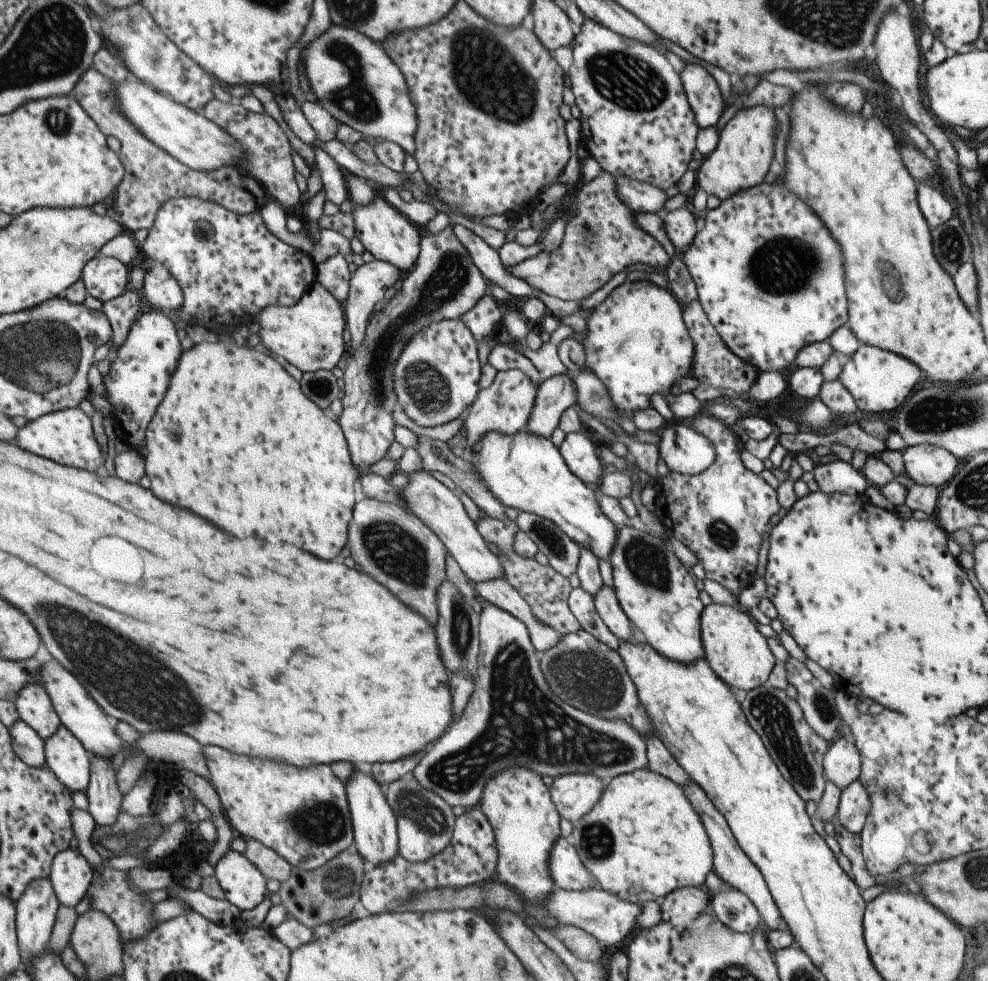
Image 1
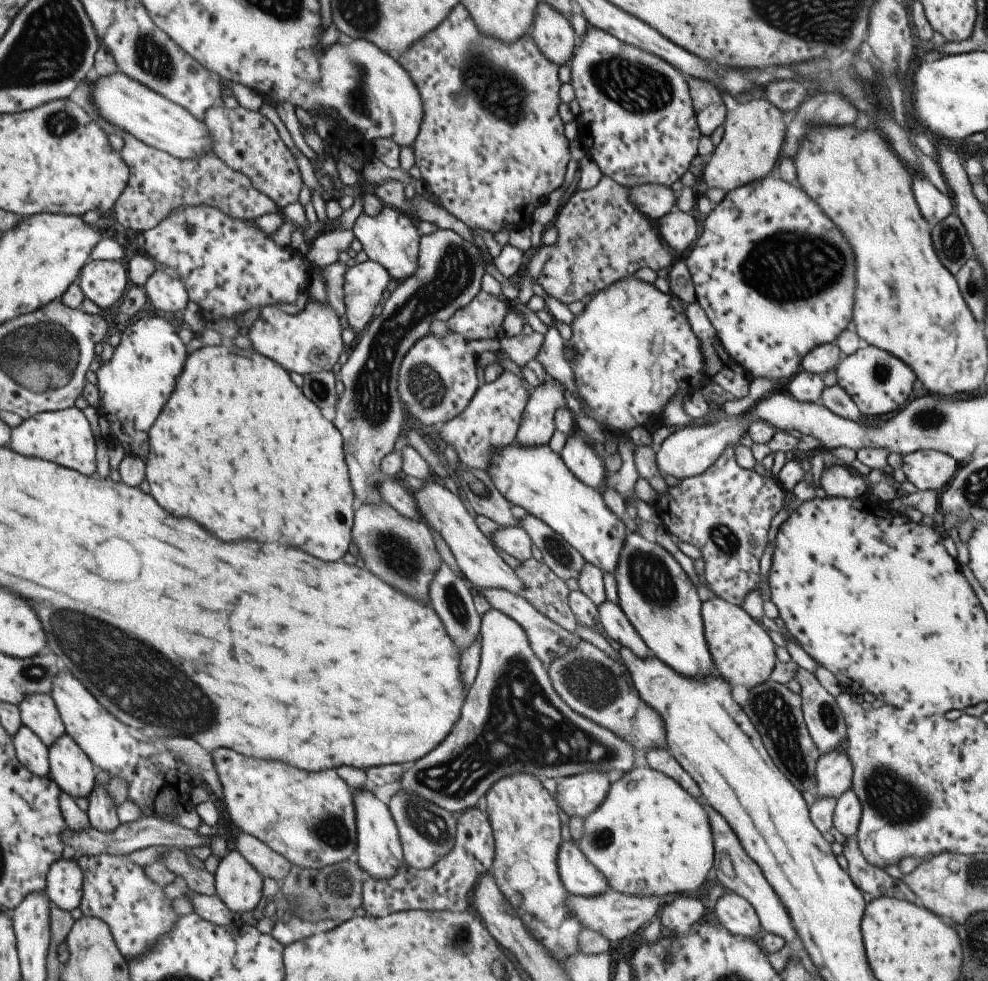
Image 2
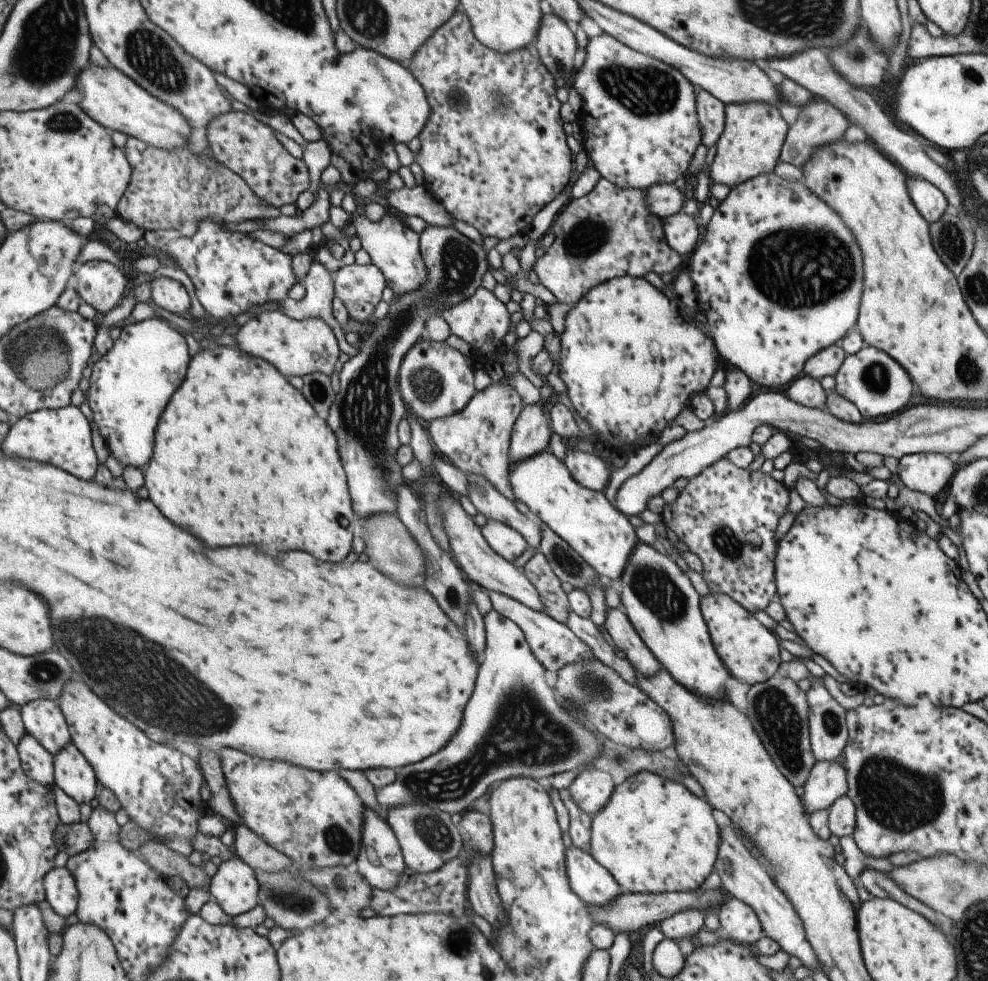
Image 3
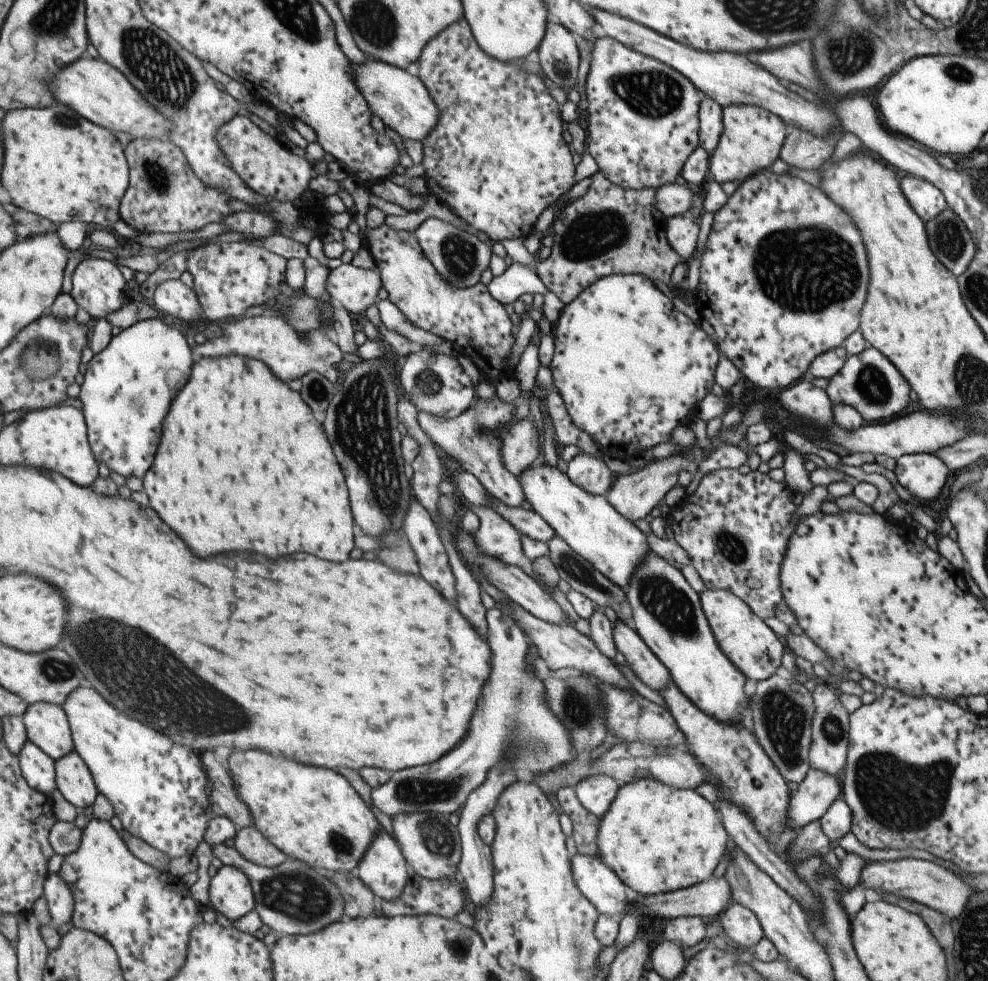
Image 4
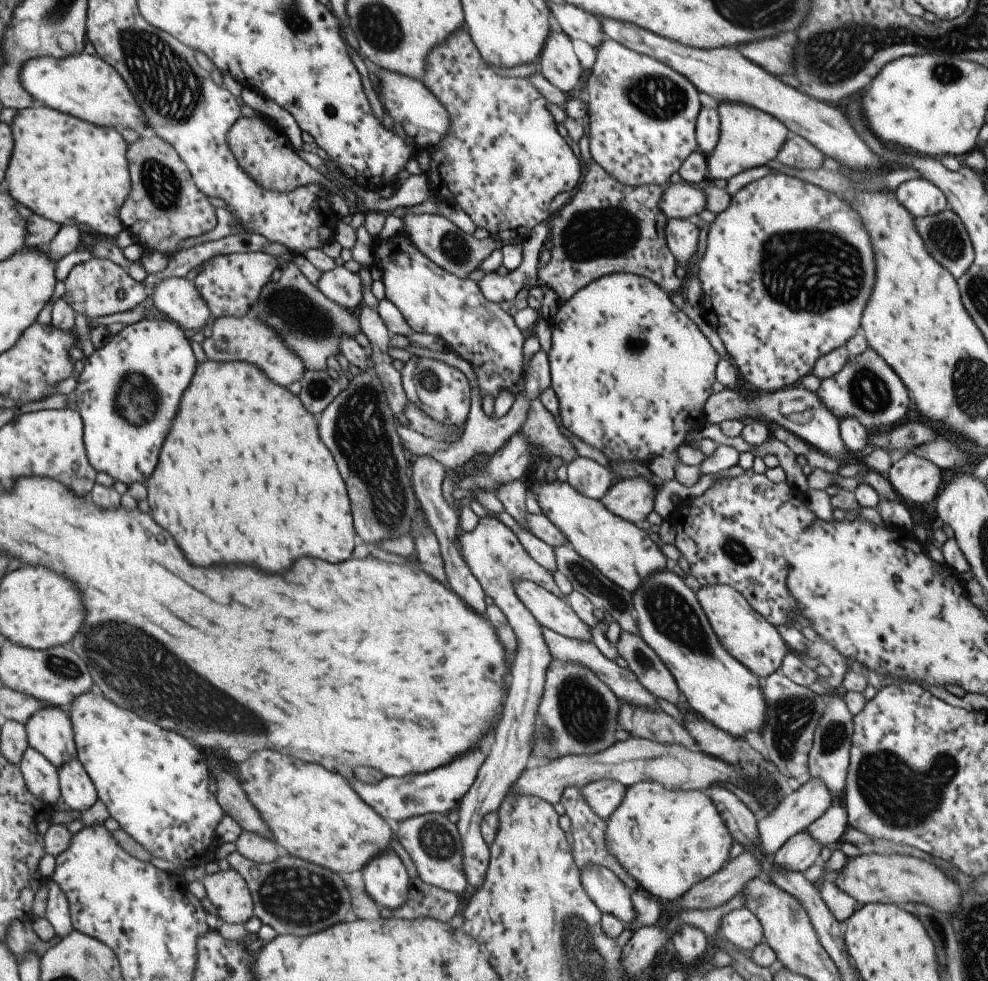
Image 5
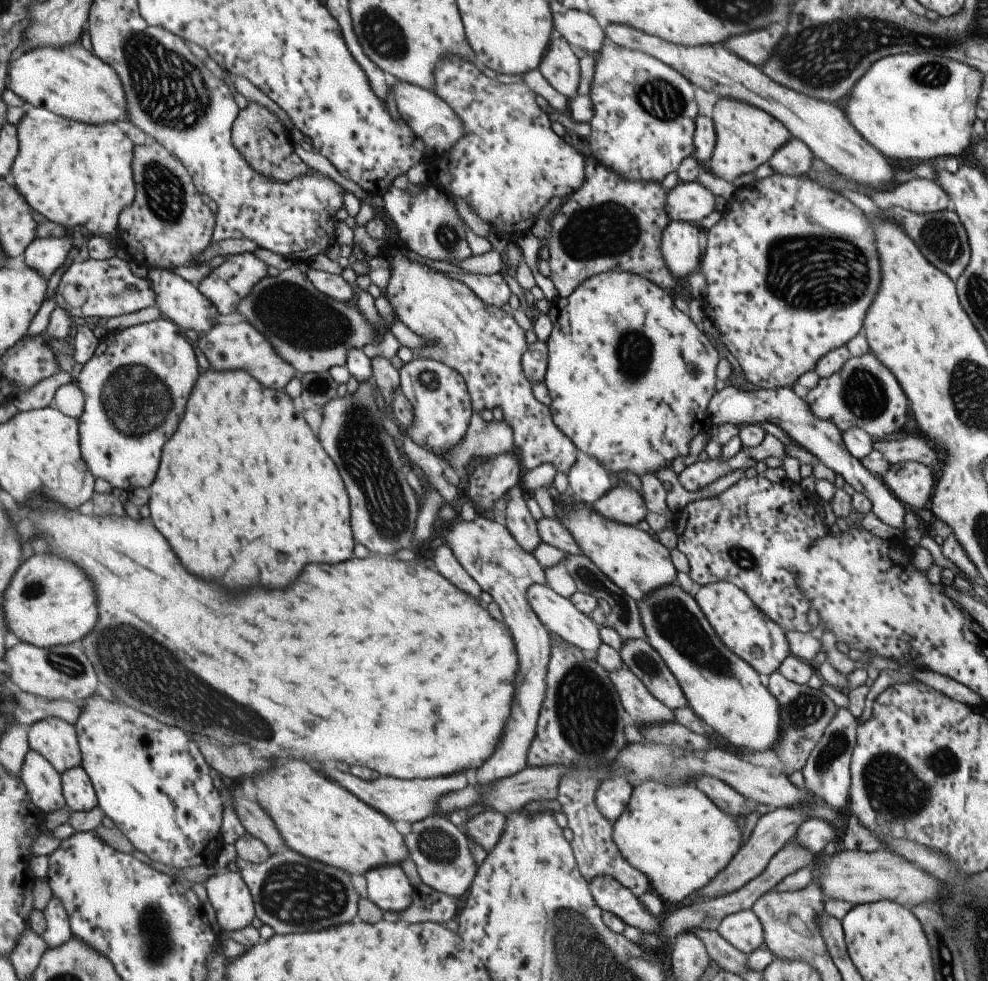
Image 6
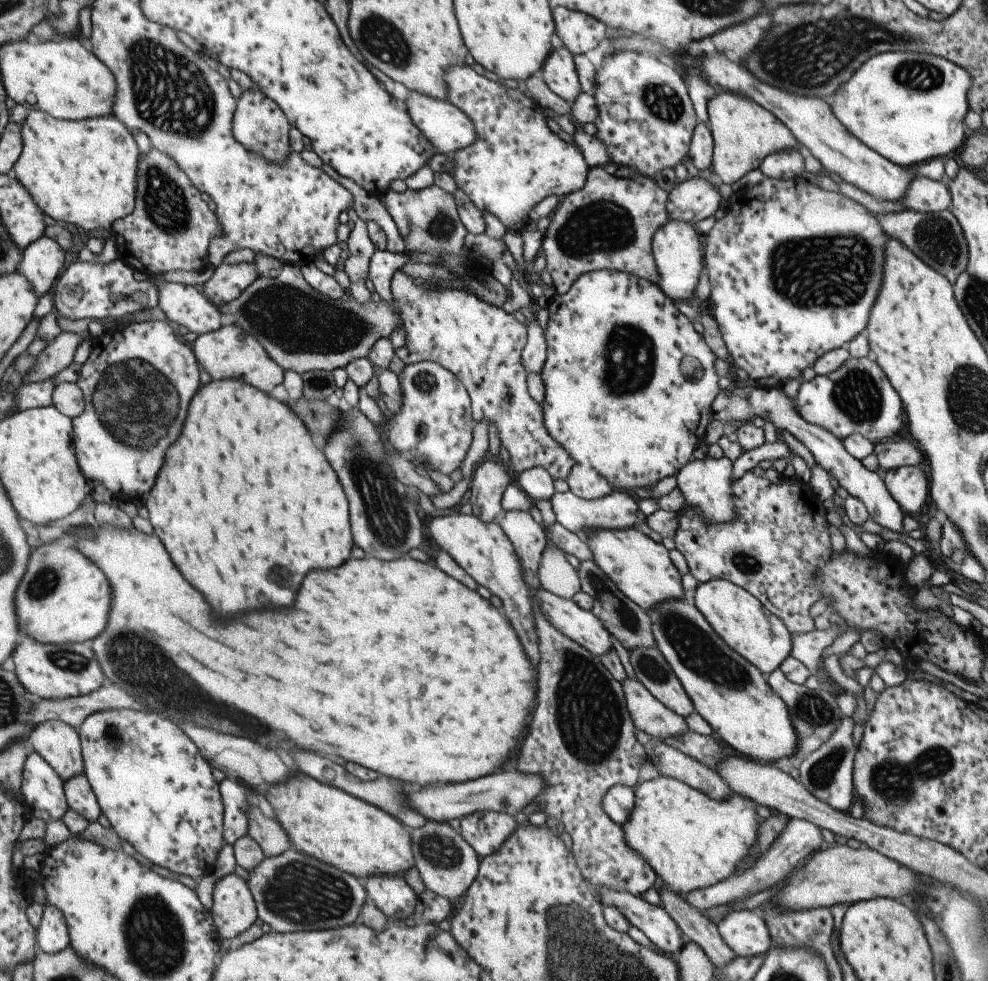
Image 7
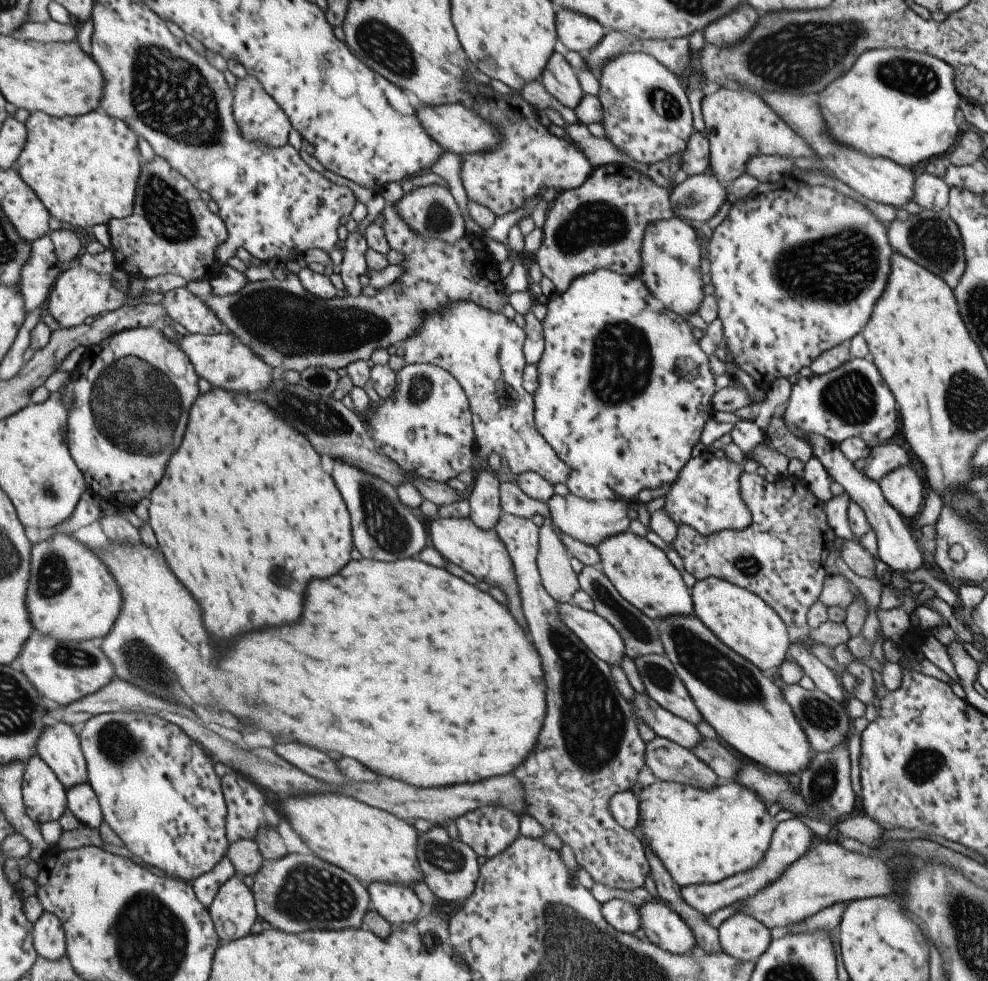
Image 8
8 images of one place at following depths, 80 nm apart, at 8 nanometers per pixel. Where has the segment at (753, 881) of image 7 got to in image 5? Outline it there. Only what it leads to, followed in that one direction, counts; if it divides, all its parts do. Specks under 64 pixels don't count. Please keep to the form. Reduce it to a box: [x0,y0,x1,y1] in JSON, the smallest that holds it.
[805,800,848,848]

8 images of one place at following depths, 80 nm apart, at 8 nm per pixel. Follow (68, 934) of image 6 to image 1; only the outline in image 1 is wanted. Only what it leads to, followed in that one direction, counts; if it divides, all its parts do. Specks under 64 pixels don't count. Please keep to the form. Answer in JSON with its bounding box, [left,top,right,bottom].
[48,847,92,907]

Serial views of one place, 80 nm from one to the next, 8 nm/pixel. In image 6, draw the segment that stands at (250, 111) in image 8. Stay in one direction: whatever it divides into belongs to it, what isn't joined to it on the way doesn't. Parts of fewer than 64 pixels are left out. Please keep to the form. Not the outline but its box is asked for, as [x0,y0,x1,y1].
[230,103,316,183]

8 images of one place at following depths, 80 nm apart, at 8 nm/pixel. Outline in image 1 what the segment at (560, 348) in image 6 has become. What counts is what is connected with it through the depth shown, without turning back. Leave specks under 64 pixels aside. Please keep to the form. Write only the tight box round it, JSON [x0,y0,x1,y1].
[584,281,693,417]

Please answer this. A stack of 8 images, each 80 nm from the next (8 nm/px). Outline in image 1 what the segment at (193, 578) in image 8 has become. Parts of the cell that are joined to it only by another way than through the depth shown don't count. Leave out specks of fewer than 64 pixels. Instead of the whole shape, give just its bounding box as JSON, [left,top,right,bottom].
[142,341,358,560]

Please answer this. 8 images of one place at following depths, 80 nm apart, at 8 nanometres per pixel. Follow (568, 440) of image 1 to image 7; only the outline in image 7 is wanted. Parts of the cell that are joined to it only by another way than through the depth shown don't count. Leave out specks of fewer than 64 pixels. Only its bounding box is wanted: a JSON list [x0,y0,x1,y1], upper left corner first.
[565,463,613,499]

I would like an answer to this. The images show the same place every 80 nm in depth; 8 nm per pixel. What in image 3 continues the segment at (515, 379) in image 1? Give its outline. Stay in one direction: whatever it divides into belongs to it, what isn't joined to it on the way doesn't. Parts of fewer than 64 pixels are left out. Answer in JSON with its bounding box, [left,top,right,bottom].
[424,383,521,502]

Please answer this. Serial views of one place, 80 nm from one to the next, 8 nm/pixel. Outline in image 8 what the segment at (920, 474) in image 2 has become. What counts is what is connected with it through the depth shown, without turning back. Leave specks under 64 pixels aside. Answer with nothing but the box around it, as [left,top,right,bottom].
[878,467,923,518]

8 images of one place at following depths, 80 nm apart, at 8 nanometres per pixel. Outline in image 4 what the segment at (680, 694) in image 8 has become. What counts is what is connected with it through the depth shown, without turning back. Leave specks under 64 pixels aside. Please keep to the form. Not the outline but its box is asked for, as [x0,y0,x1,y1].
[612,620,671,692]

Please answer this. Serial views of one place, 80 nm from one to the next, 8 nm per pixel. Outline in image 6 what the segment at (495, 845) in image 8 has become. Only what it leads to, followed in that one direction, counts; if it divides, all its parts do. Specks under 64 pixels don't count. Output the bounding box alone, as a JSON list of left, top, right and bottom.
[463,809,505,852]

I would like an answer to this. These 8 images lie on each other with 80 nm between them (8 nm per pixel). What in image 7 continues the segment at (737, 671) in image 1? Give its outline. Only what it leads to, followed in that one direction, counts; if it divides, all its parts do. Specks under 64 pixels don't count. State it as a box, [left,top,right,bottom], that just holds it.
[692,579,790,673]

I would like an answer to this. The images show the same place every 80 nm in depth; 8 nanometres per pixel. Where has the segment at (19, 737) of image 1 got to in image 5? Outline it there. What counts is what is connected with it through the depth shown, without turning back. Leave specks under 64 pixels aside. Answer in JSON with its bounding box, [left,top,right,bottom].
[18,747,61,807]

